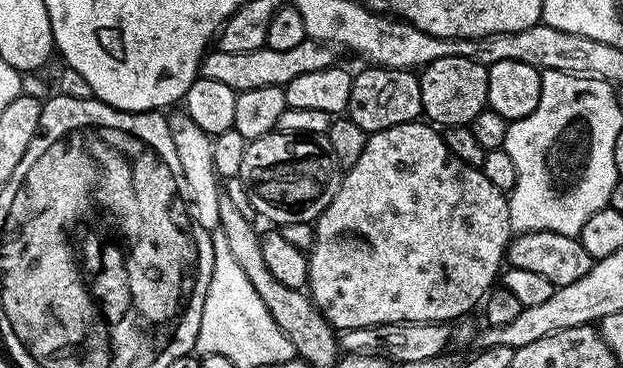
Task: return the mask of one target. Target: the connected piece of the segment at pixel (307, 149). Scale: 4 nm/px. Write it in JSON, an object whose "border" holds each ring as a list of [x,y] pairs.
{"border":[[[277,129],[249,142],[238,178],[244,183],[250,205],[257,216],[269,219],[272,225],[312,223],[319,219],[330,201],[334,201],[334,193],[338,193],[340,188],[342,168],[334,157],[334,149],[330,149],[327,134],[298,135]]]}

